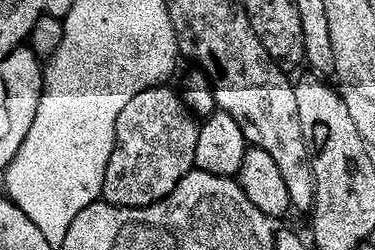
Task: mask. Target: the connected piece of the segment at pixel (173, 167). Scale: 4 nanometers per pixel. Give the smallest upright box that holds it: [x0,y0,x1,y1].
[102,86,200,208]

